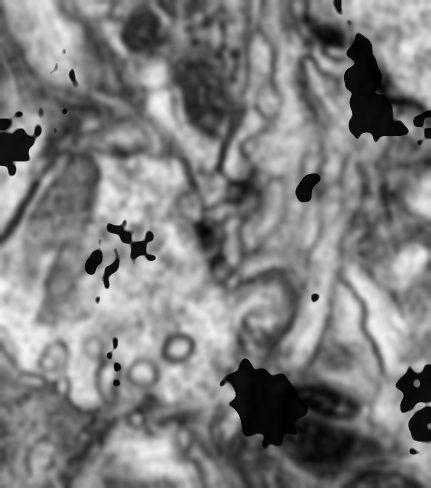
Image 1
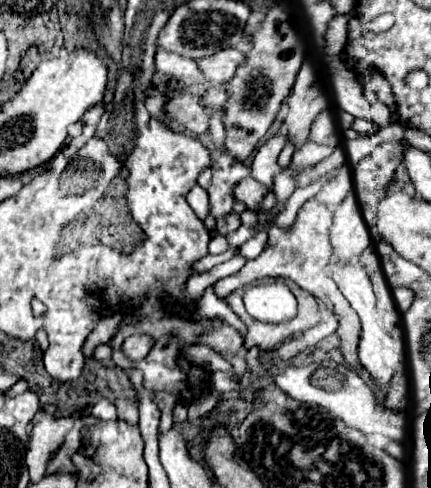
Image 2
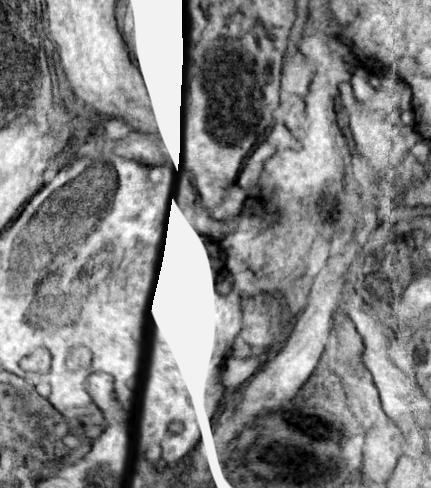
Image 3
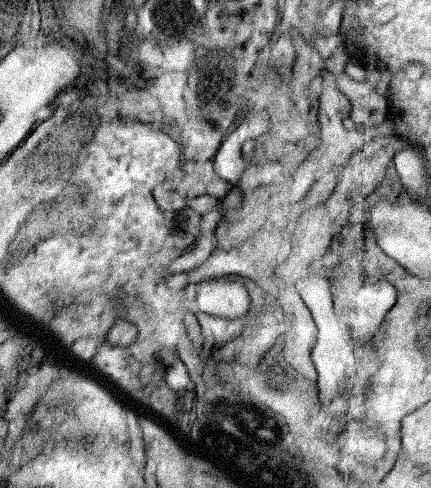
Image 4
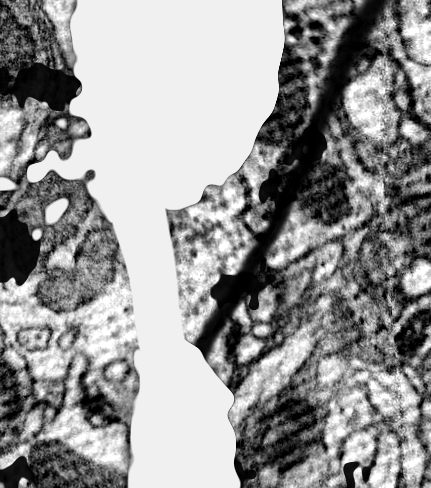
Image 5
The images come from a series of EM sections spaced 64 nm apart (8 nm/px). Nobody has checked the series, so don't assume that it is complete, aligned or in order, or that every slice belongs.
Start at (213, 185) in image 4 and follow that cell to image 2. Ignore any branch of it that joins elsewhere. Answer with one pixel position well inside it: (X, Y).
(250, 192)

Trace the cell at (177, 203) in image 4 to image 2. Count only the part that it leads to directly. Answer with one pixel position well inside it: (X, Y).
(199, 200)

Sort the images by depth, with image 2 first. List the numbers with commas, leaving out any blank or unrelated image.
2, 4, 1, 3, 5

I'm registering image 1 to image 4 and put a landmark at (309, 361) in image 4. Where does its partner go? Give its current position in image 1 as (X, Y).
(363, 335)

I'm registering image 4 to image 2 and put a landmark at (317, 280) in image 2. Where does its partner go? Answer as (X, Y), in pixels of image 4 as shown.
(273, 278)

